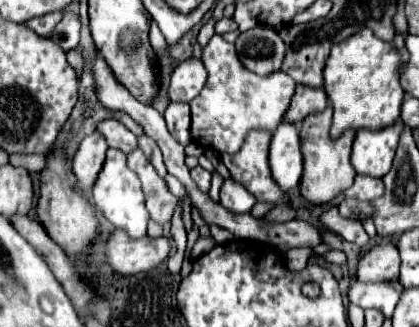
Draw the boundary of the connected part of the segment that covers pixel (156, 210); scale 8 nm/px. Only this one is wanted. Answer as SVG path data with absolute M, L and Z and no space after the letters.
M139 149L131 151L127 155L127 165L141 179L143 193L147 199L147 211L149 211L151 219L165 227L171 221L173 209L177 205L177 197L173 197L171 191L167 189L167 185L163 185L163 179L157 175L157 171L149 163L149 159L145 159L143 151L139 151Z

